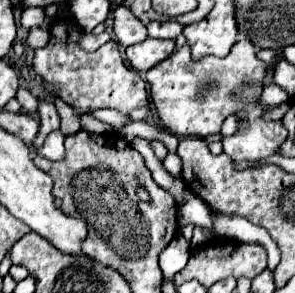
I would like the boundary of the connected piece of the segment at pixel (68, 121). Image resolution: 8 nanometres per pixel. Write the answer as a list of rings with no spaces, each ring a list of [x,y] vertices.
[[[55,97],[53,101],[58,114],[60,115],[60,130],[65,136],[75,134],[81,129],[79,116],[74,113],[71,106],[67,105],[60,98]]]

